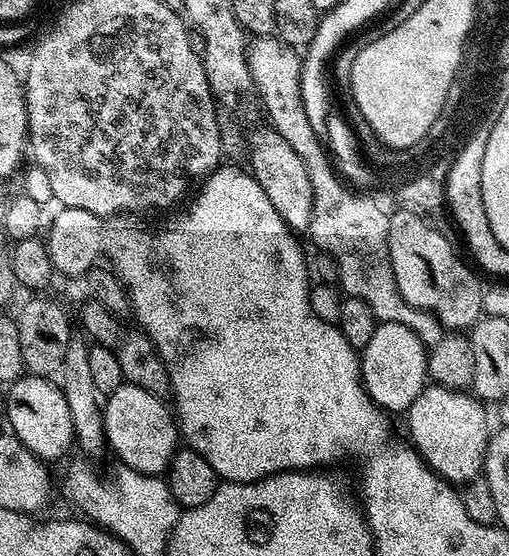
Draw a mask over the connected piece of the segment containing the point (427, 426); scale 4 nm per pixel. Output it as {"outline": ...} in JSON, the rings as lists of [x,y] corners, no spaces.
{"outline":[[[431,383],[424,387],[421,395],[417,395],[417,399],[413,399],[413,403],[405,411],[407,429],[411,432],[409,441],[415,452],[423,458],[423,462],[438,477],[443,478],[444,481],[450,482],[456,487],[462,487],[467,482],[472,481],[473,478],[482,474],[483,460],[485,459],[489,436],[487,413],[483,409],[486,409],[484,402],[470,392],[447,389],[443,385]]]}

